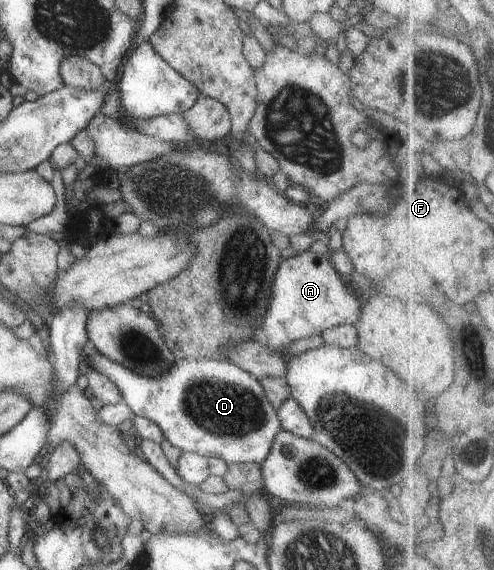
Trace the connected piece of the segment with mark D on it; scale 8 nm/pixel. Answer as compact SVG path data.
M90 343L84 347L81 355L94 370L117 385L124 403L128 404L134 415L148 418L158 425L165 439L183 452L200 454L209 459L220 458L228 465L261 464L266 459L274 438L282 429L277 411L270 405L262 384L250 372L226 359L184 358L176 360L171 369L148 376L112 361L94 349Z

